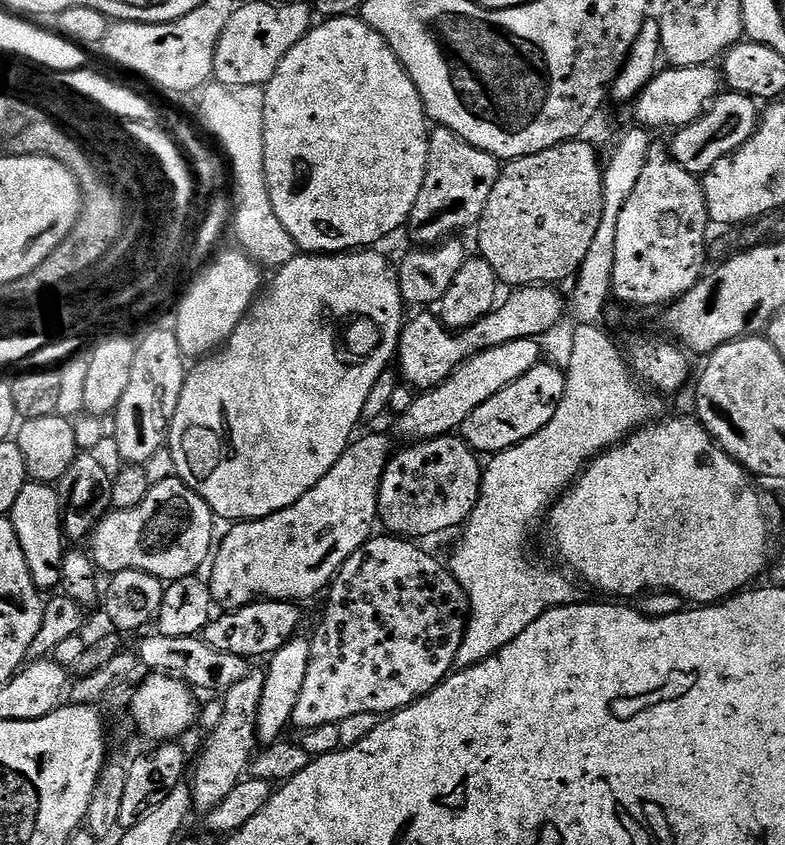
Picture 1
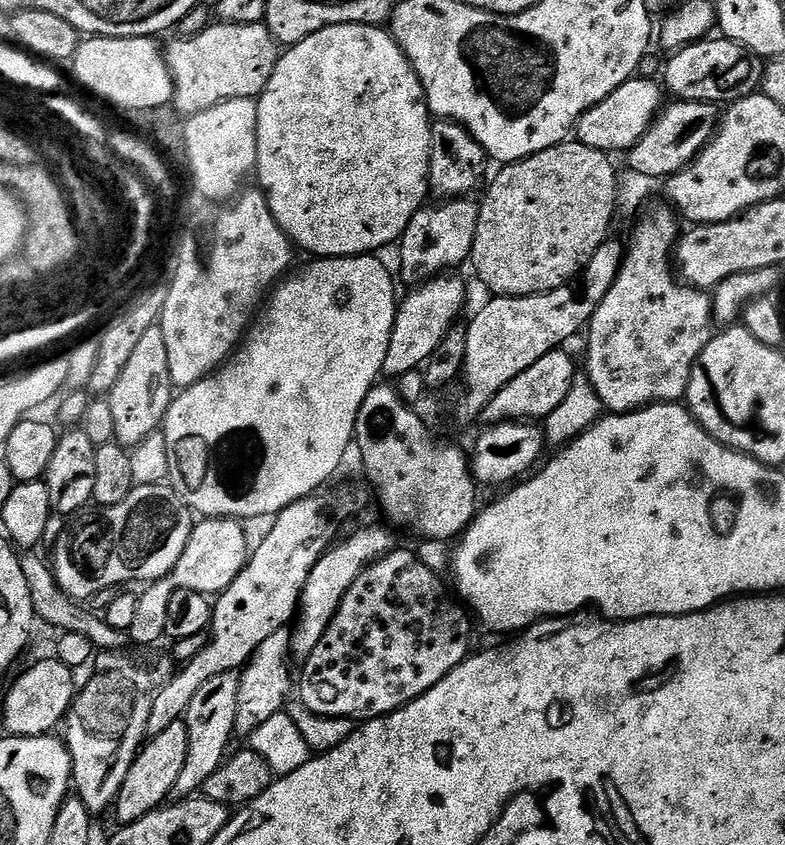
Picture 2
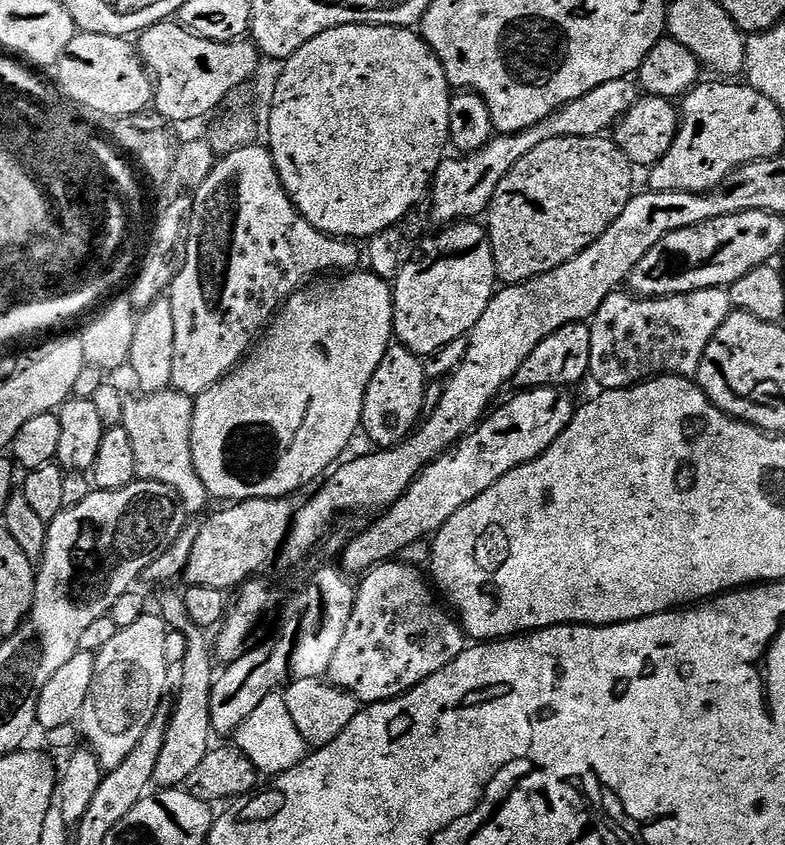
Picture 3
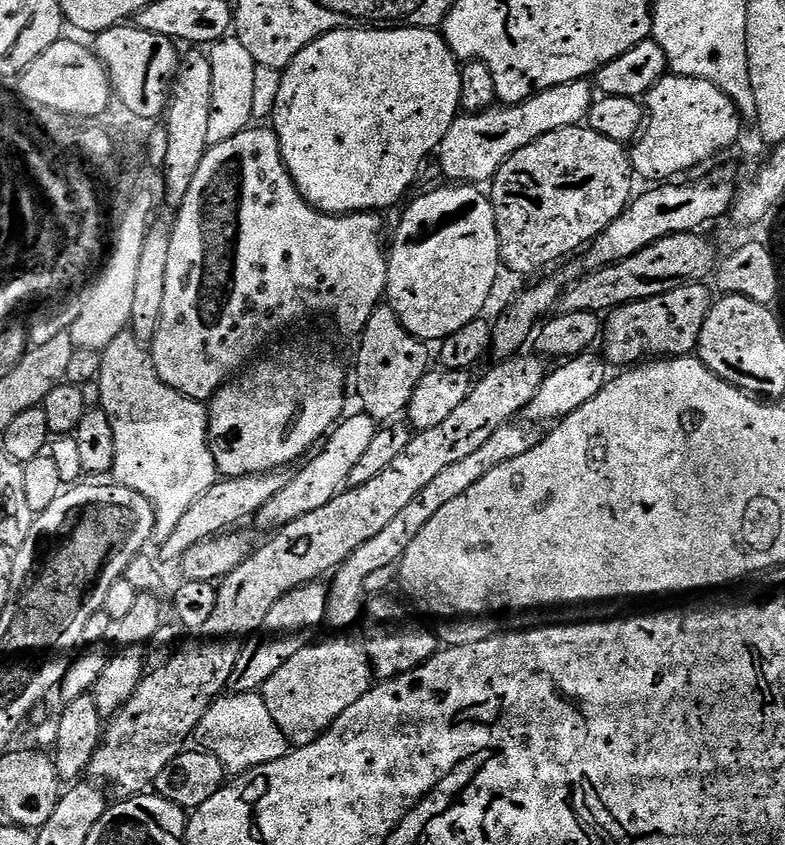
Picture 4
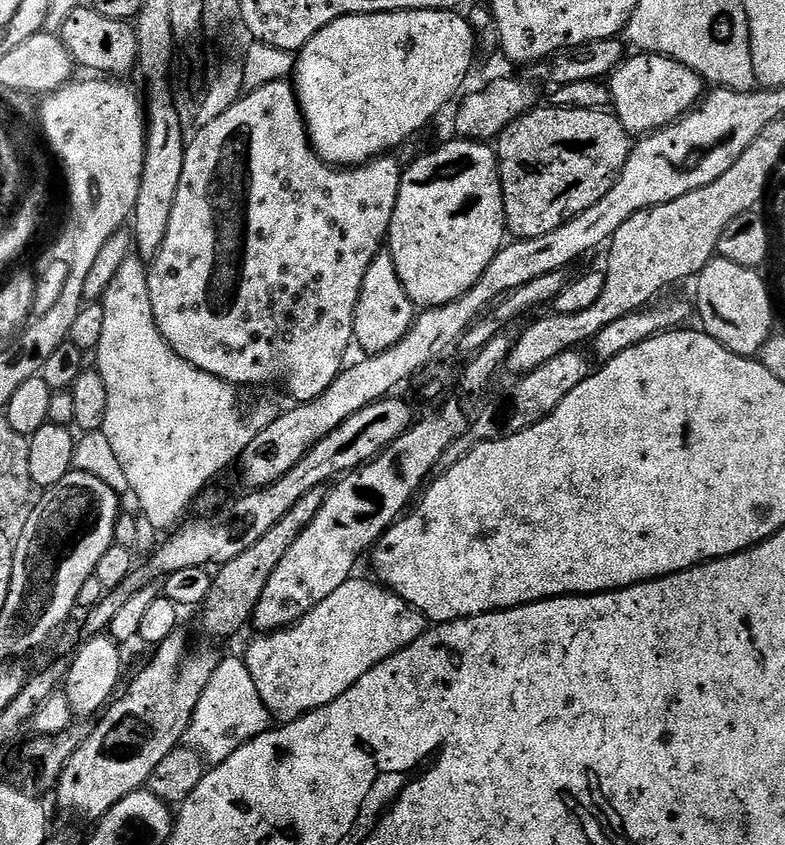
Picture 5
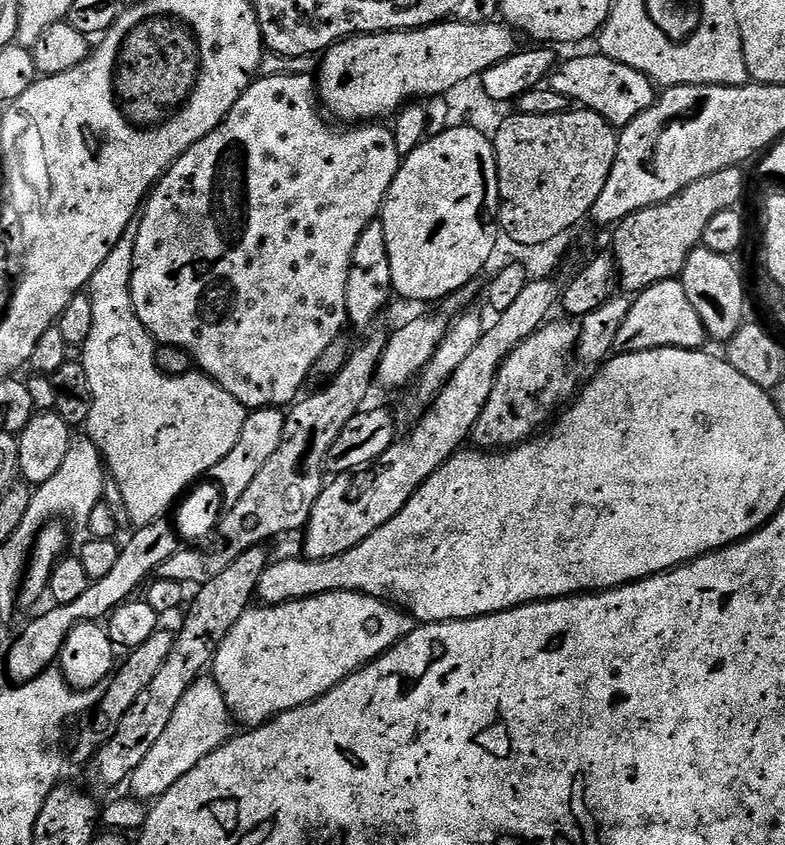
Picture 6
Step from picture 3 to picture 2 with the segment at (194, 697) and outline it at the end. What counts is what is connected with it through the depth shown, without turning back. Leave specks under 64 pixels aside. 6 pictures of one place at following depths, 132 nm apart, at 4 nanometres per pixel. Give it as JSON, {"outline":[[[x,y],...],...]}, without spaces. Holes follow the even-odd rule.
{"outline":[[[182,720],[172,723],[162,734],[151,737],[145,743],[145,746],[138,752],[114,804],[119,823],[132,823],[156,807],[161,807],[169,799],[168,794],[177,789],[176,784],[178,778],[181,777],[182,770],[185,769],[190,748],[189,728]]]}

